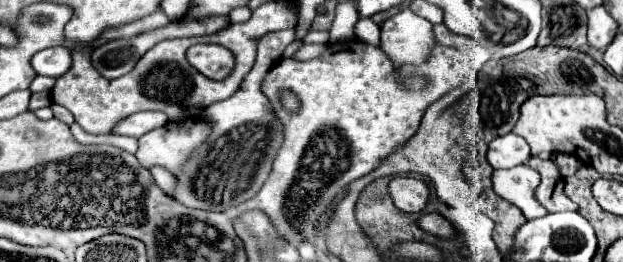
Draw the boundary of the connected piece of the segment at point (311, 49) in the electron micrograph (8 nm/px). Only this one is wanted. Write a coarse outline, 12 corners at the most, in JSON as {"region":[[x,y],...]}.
{"region":[[304,44],[293,59],[316,58],[326,49],[325,44]]}

